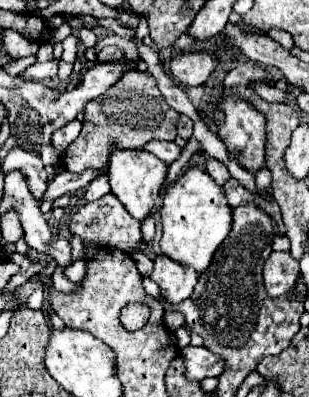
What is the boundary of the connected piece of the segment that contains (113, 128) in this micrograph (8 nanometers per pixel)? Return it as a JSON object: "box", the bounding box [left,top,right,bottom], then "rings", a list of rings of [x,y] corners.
{"box":[62,70,180,172],"rings":[[[128,70],[118,82],[118,86],[112,86],[108,92],[104,92],[102,96],[86,104],[82,132],[78,140],[68,146],[62,158],[66,170],[100,172],[106,164],[106,158],[110,154],[110,144],[114,140],[118,142],[120,148],[142,148],[150,140],[174,140],[176,138],[176,124],[178,124],[180,114],[166,104],[156,82],[146,82],[146,80],[154,80],[150,72]]]}

